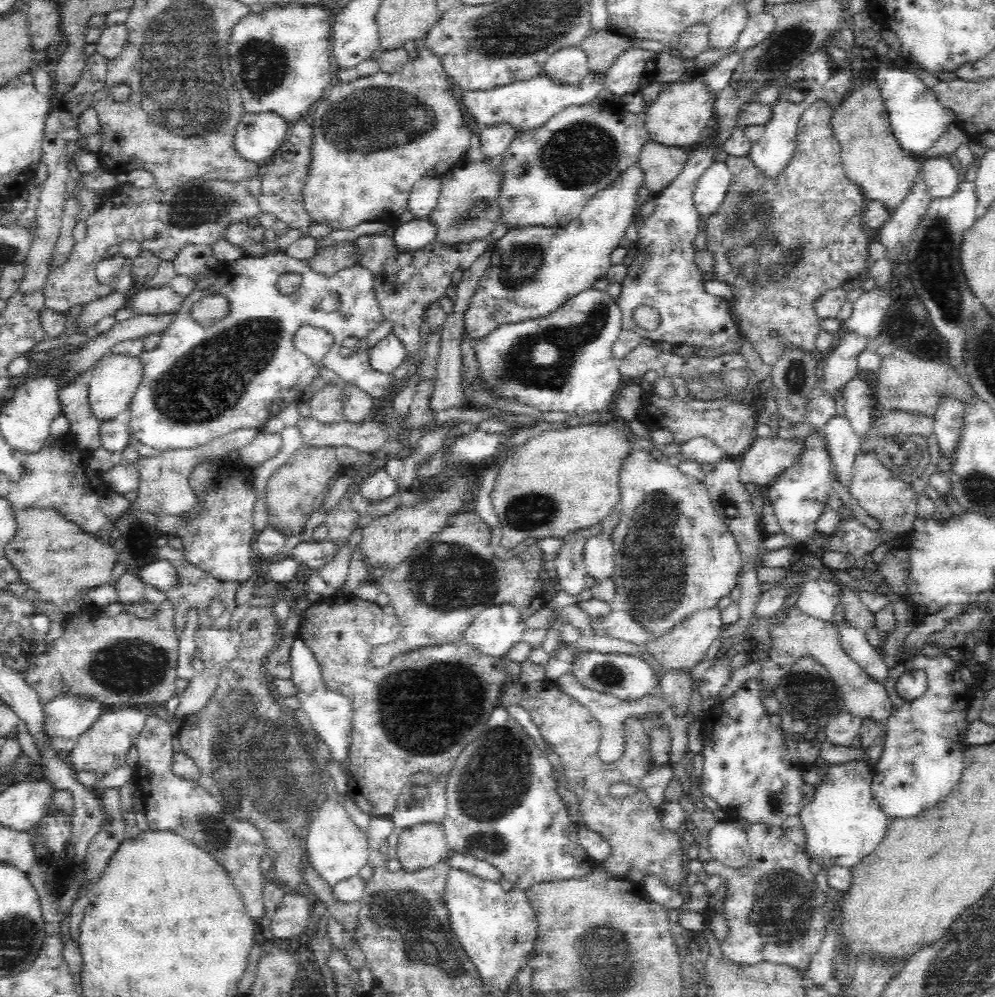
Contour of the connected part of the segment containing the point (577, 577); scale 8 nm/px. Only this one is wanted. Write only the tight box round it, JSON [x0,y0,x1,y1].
[554,522,604,596]

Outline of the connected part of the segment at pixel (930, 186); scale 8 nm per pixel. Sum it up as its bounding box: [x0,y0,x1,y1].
[921,157,960,200]

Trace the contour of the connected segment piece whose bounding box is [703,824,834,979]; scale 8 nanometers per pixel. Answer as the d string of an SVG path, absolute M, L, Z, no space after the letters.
M754 824L745 832L751 852L746 866L730 869L712 858L703 863L708 875L718 874L726 884L719 912L726 925L726 936L719 942L722 954L740 966L770 963L789 967L798 979L804 979L812 955L821 943L824 922L834 922L834 904L823 904L819 876L810 871L811 860L781 827Z

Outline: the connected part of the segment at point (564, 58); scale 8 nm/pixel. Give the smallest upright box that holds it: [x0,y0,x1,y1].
[542,48,588,87]

